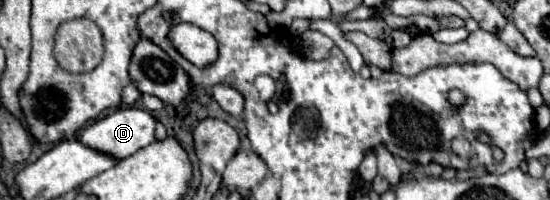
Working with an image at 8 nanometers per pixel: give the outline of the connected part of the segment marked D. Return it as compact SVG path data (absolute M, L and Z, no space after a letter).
M119 108L113 114L89 124L81 132L79 140L97 152L103 152L103 154L109 154L109 156L121 160L121 158L135 154L139 148L143 148L155 140L155 118L149 112L139 110L139 108Z

